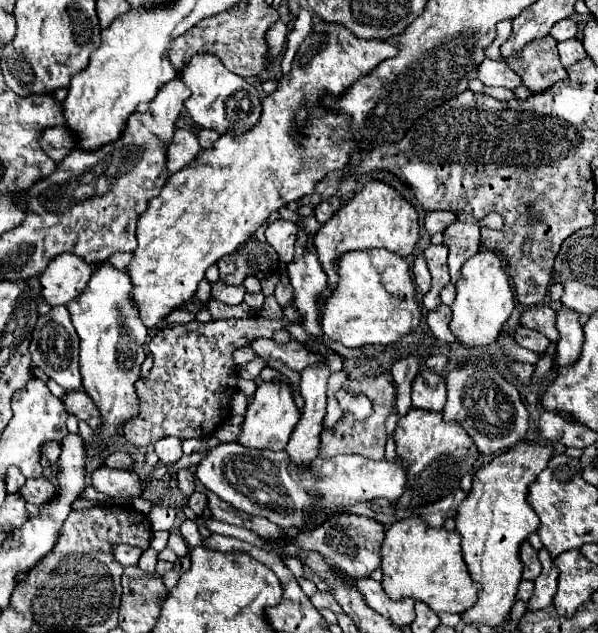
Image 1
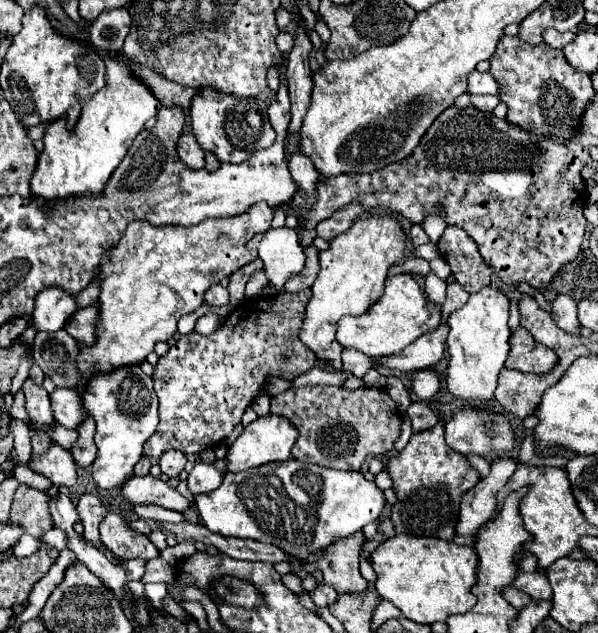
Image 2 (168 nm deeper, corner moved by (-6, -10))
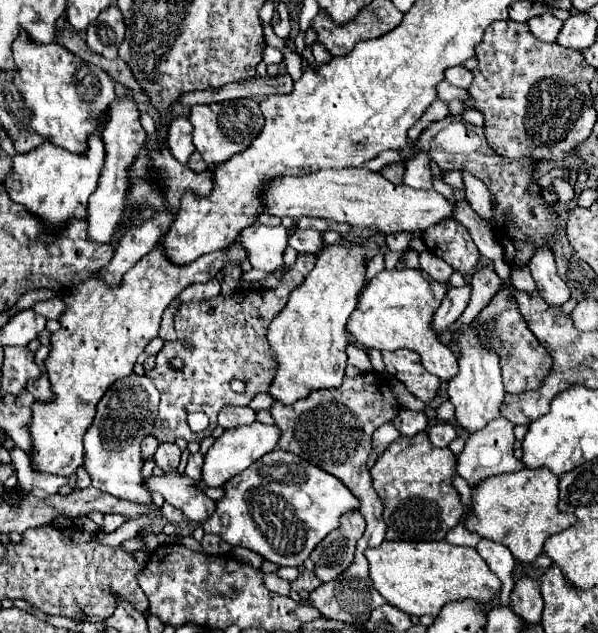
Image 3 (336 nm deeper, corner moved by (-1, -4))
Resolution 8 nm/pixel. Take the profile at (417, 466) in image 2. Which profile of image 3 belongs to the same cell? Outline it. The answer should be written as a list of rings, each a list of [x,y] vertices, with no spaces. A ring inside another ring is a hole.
[[[419,432],[413,438],[401,436],[391,442],[371,468],[373,488],[385,506],[387,540],[443,540],[463,516],[461,498],[453,486],[455,474],[455,454],[449,448],[433,446],[427,432]]]

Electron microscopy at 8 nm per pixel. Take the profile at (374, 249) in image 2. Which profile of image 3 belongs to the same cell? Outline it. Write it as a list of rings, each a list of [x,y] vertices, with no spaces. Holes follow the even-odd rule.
[[[339,240],[335,244],[325,244],[317,252],[315,268],[305,282],[291,292],[287,306],[277,314],[267,332],[267,340],[279,362],[279,370],[269,388],[275,400],[293,404],[311,390],[341,386],[347,366],[345,348],[349,344],[345,324],[357,306],[357,298],[365,284],[365,272],[367,248],[363,244]]]

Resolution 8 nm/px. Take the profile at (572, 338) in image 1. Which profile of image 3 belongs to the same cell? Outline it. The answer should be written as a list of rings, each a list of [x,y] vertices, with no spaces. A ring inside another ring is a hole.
[[[537,250],[529,262],[529,270],[537,282],[539,296],[549,306],[563,306],[571,298],[571,290],[557,276],[555,258],[553,258],[551,250]]]

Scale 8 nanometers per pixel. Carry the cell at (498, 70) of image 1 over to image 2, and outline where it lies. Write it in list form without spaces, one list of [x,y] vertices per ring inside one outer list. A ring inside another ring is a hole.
[[[478,70],[468,74],[468,94],[498,94],[498,82],[490,74]]]

